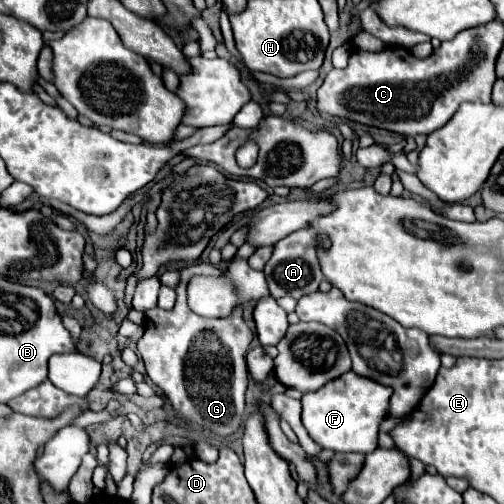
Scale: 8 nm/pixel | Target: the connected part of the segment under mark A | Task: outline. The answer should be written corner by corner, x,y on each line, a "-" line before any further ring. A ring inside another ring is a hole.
300,229
300,231
290,233
288,237
280,239
274,245
272,257
268,259
268,263
264,267
268,289
274,299
280,299
284,295
300,299
304,295
318,291
318,285
324,277
322,277
322,271
320,271
320,265
316,259
316,241
318,241
318,237
312,229

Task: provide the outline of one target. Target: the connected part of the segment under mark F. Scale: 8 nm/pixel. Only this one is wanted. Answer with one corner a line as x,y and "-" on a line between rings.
354,371
326,383
318,391
302,397
302,425
314,443
336,453
372,453
378,441
378,425
388,413
390,387
378,385
372,379
360,377

